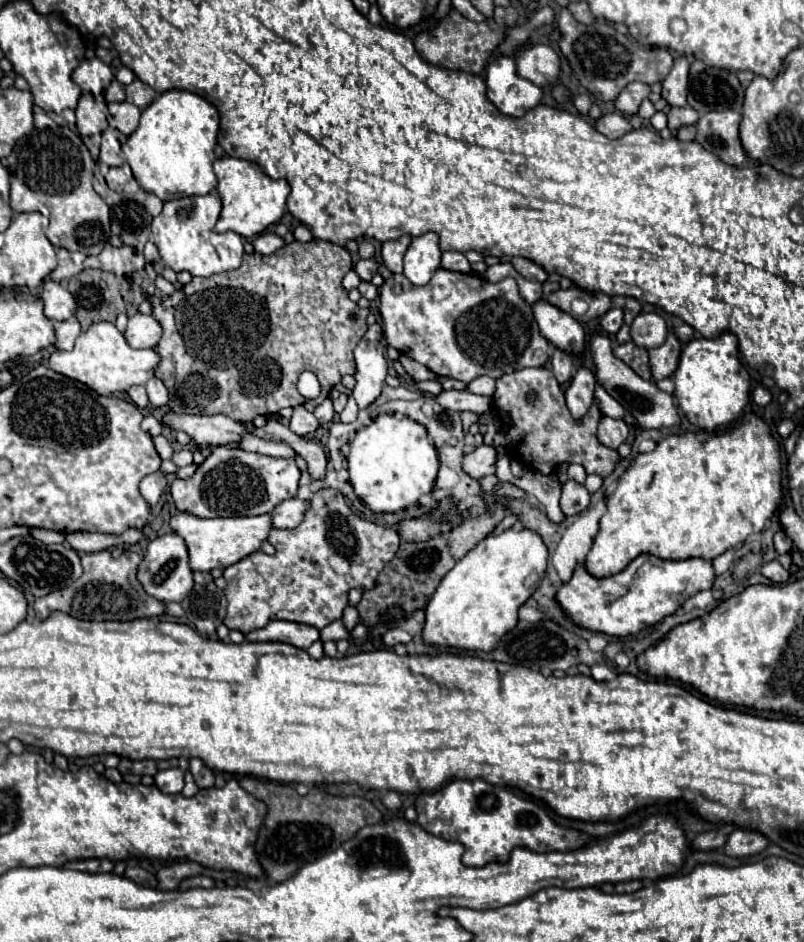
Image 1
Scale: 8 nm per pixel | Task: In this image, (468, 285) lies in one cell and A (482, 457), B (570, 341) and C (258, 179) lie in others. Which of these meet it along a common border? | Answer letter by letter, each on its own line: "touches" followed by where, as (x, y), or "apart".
A: apart
B: touches (538, 325)
C: apart

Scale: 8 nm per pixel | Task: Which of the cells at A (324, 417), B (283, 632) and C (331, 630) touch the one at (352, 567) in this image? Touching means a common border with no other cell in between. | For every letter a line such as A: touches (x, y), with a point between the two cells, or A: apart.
A: apart
B: touches (286, 620)
C: touches (330, 623)

